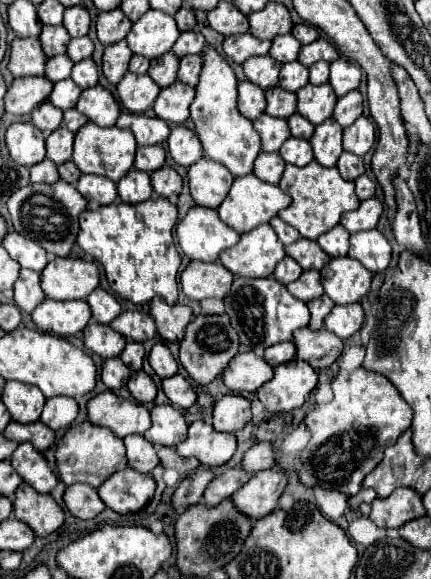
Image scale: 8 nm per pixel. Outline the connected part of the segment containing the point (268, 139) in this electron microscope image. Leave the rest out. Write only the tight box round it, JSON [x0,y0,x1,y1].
[254,114,290,152]

